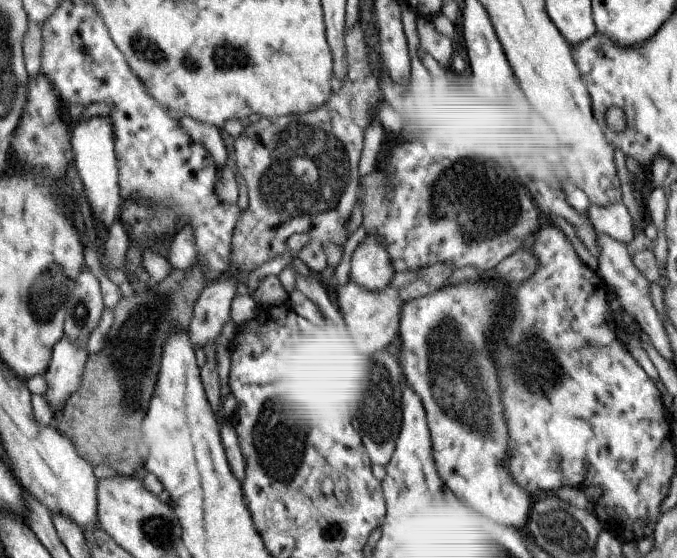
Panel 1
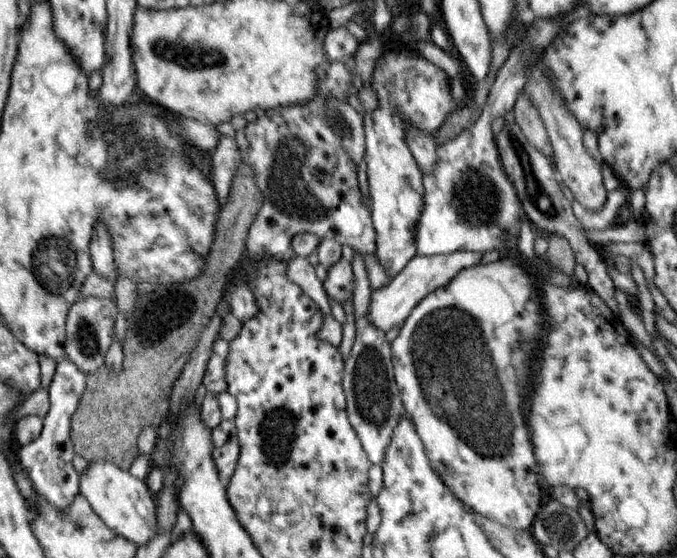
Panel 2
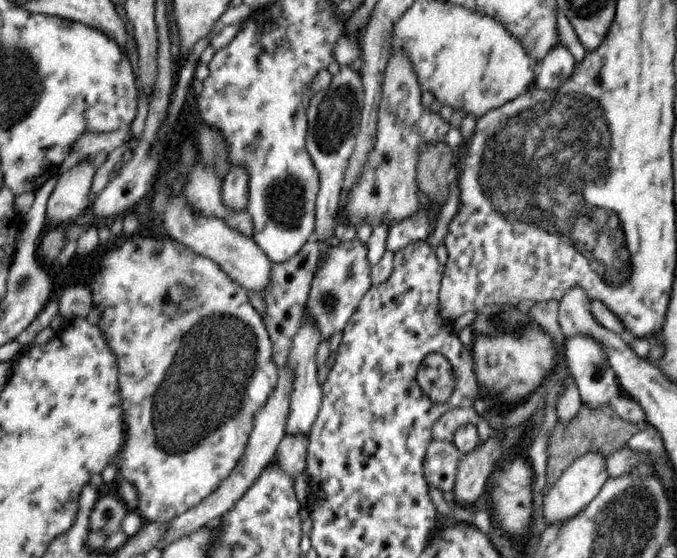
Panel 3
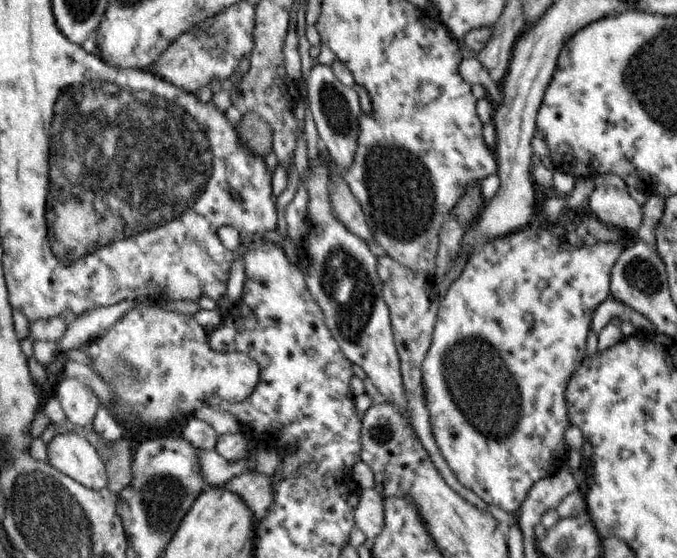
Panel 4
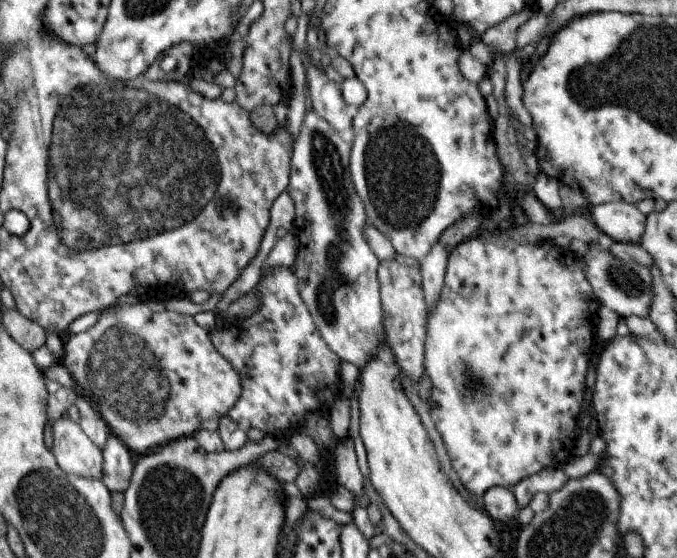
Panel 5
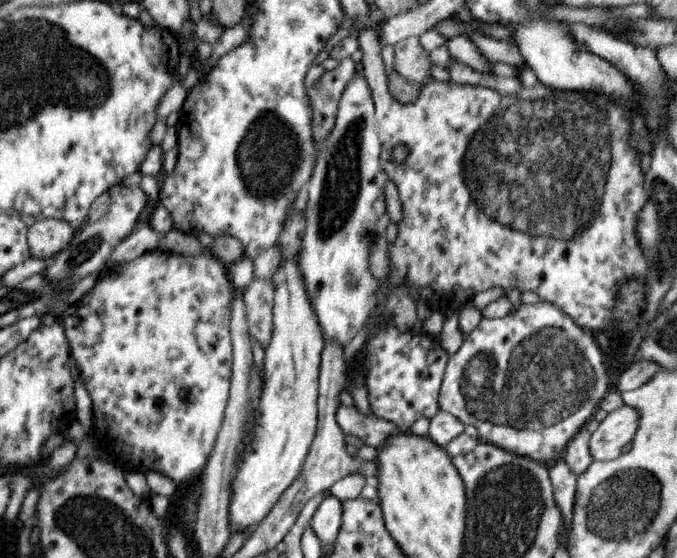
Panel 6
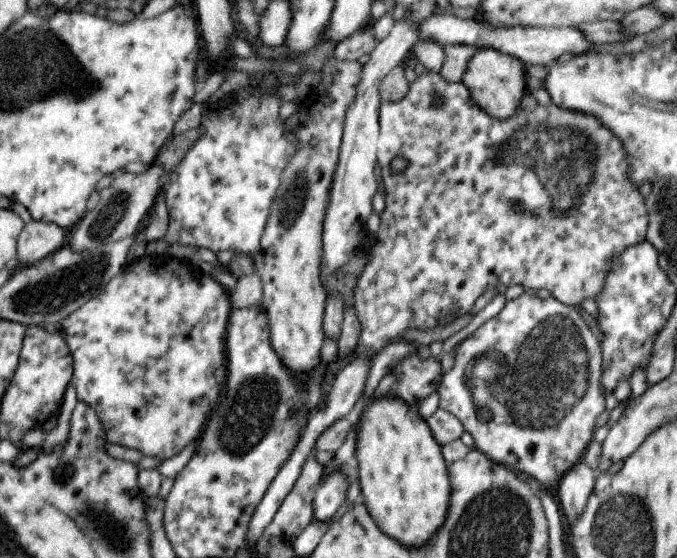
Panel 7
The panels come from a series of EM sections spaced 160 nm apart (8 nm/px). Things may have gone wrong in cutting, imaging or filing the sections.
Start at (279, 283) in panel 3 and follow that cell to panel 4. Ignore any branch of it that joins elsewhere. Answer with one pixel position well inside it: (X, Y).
(413, 300)

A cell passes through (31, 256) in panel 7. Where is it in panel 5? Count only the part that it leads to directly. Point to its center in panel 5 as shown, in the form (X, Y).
(624, 222)

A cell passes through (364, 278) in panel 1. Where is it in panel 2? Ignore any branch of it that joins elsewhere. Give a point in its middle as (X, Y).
(409, 91)

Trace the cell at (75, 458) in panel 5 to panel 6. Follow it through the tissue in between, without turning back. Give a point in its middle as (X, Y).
(616, 433)

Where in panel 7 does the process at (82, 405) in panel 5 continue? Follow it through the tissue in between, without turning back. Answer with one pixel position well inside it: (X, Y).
(576, 487)

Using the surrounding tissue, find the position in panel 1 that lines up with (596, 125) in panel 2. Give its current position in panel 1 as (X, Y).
(609, 125)

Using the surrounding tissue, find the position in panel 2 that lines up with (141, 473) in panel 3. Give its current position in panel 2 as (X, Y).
(529, 477)

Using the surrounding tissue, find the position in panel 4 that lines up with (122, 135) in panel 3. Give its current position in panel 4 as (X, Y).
(557, 135)

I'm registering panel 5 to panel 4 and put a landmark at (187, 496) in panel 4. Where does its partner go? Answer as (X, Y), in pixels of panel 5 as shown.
(198, 499)

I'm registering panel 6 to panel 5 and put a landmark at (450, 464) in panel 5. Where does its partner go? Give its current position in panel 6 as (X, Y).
(227, 462)

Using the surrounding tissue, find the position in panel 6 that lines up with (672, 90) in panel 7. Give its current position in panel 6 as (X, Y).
(671, 90)

